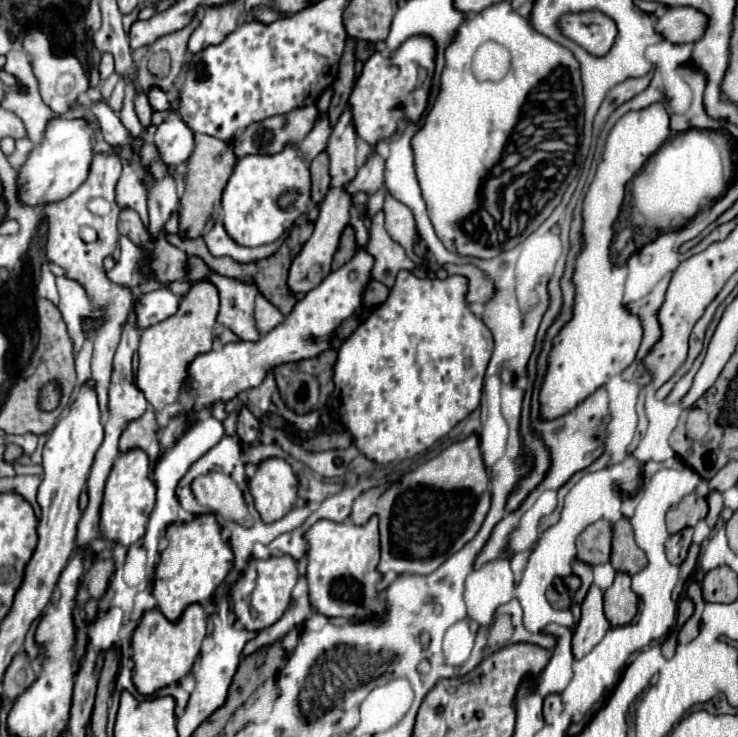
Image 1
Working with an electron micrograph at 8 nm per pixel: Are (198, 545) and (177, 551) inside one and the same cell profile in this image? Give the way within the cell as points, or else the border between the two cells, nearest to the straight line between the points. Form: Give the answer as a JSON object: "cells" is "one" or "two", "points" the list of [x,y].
{"cells":"one","points":[[186,553]]}

